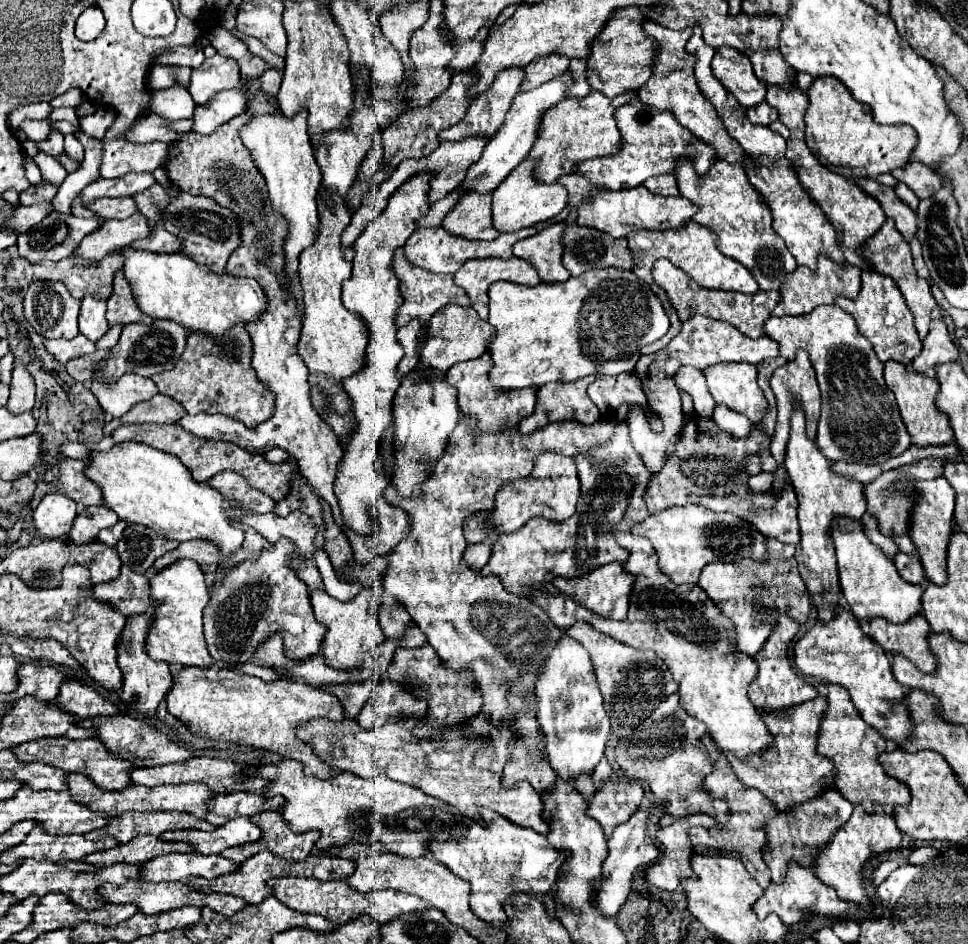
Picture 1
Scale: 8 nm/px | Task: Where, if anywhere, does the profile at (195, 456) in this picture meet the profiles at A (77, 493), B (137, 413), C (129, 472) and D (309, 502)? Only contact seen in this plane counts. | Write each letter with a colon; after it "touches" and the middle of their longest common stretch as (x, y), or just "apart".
A: apart
B: touches (142, 423)
C: touches (168, 453)
D: touches (289, 486)

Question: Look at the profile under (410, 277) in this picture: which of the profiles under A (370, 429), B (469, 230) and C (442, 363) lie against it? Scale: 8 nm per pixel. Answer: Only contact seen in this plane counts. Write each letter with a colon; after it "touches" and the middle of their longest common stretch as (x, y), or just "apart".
A: touches (399, 286)
B: apart
C: touches (443, 307)

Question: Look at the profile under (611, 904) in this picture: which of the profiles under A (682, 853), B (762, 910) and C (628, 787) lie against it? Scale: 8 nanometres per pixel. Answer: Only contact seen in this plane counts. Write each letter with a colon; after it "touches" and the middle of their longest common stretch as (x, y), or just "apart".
A: touches (658, 856)
B: apart
C: touches (626, 820)

